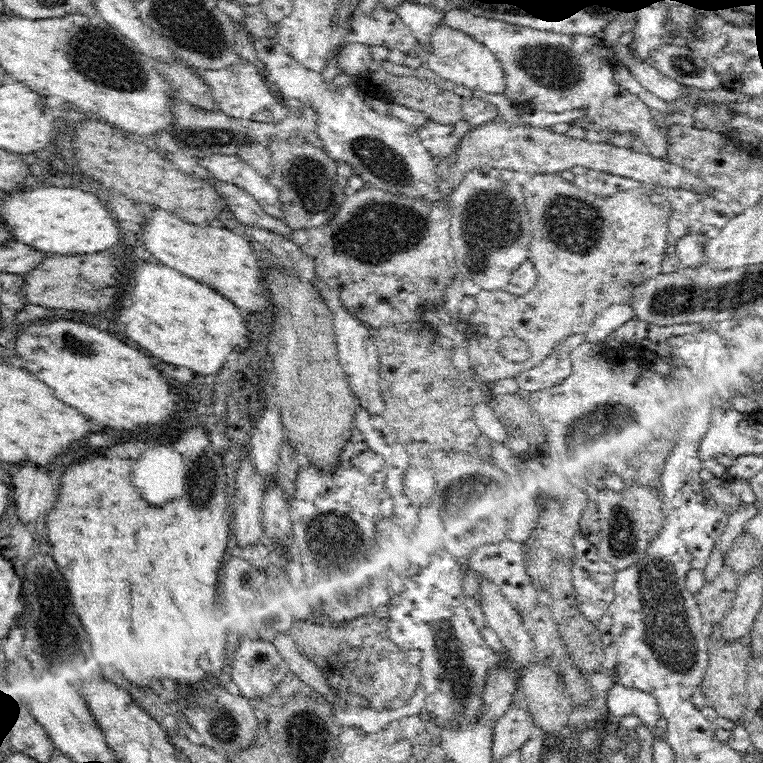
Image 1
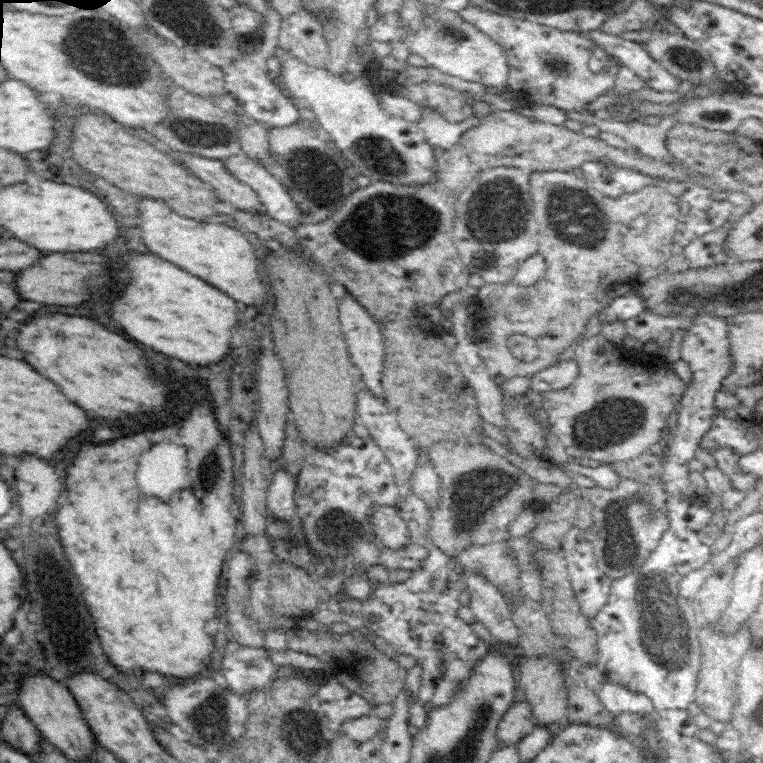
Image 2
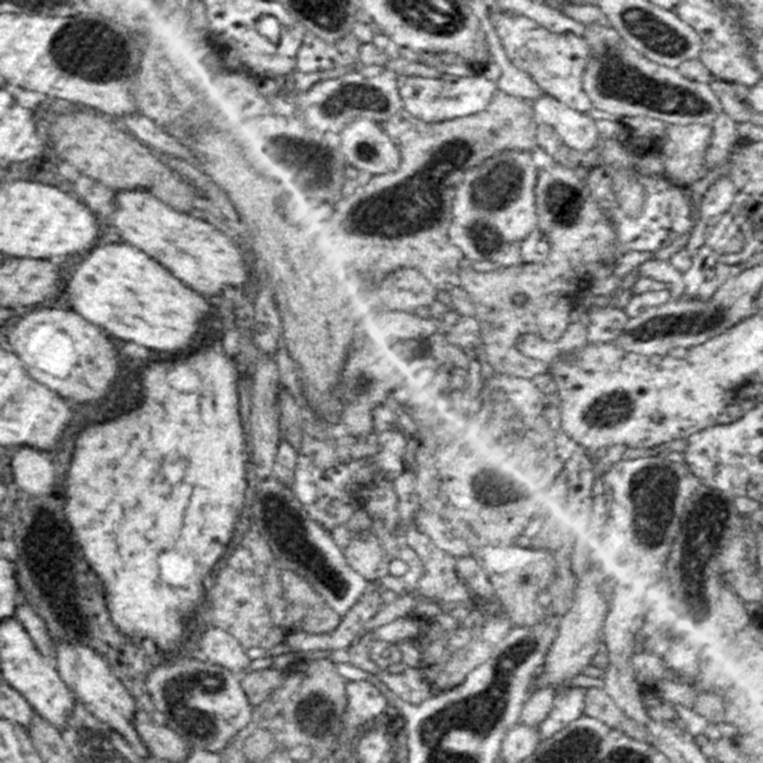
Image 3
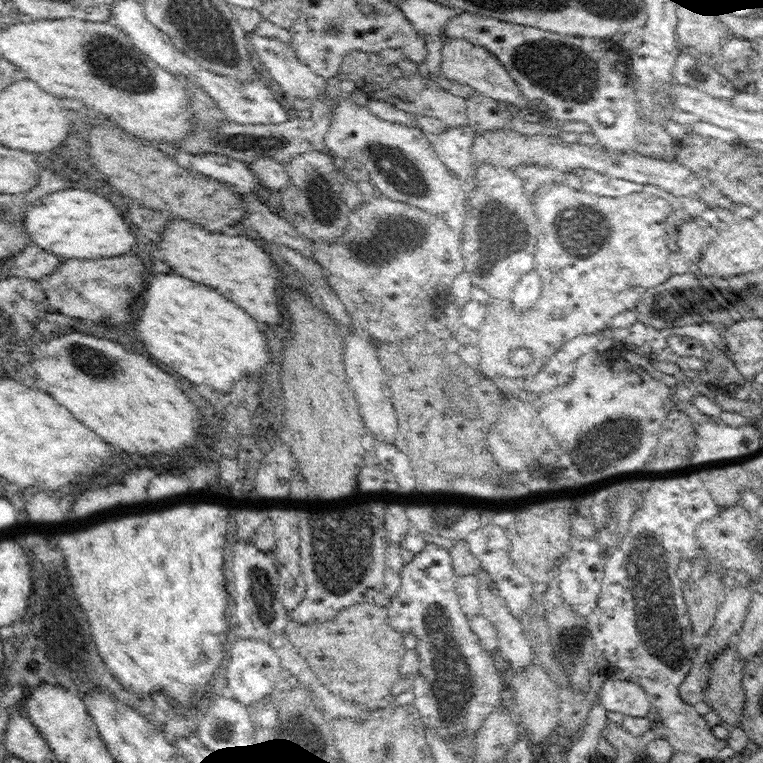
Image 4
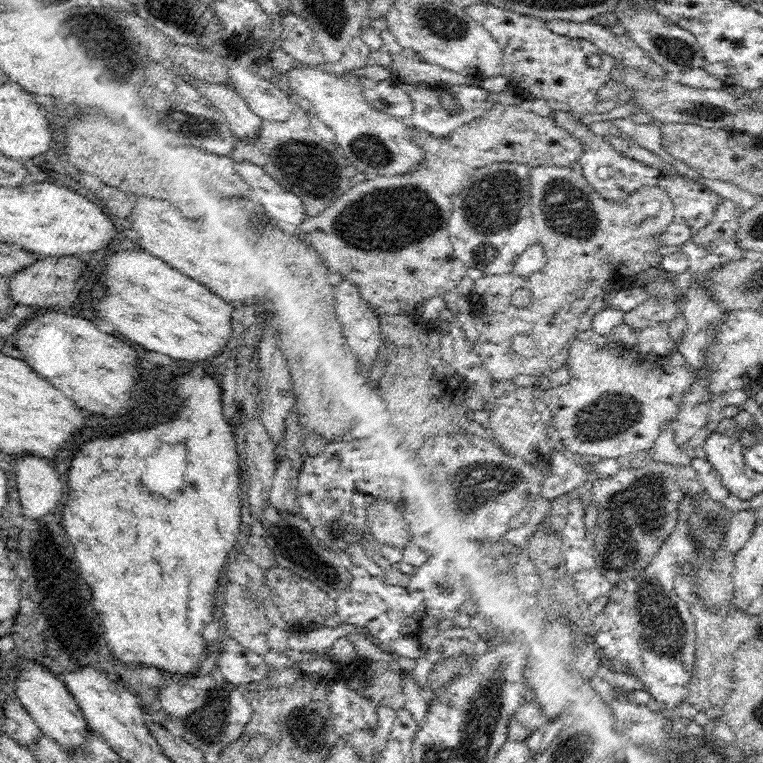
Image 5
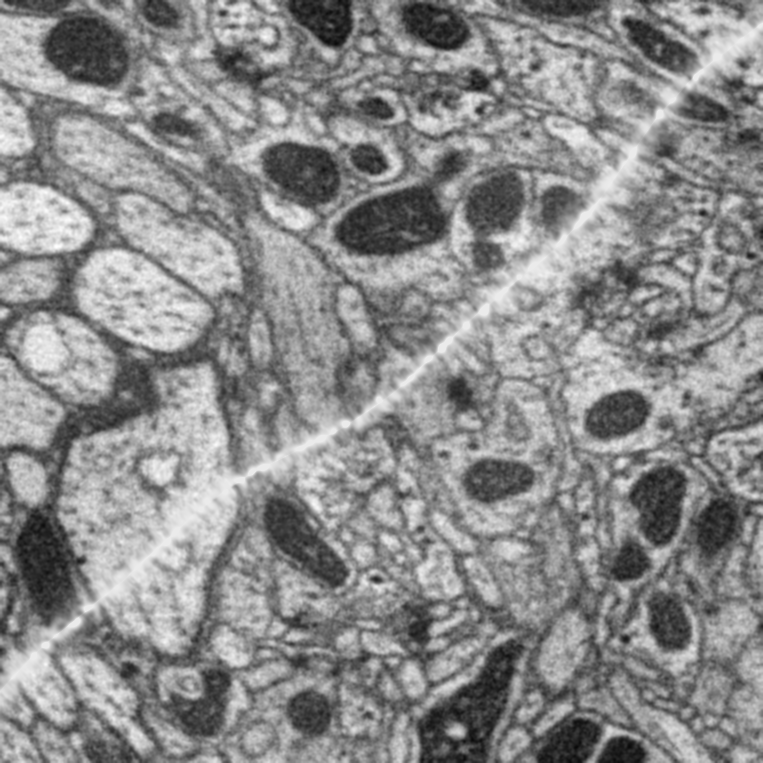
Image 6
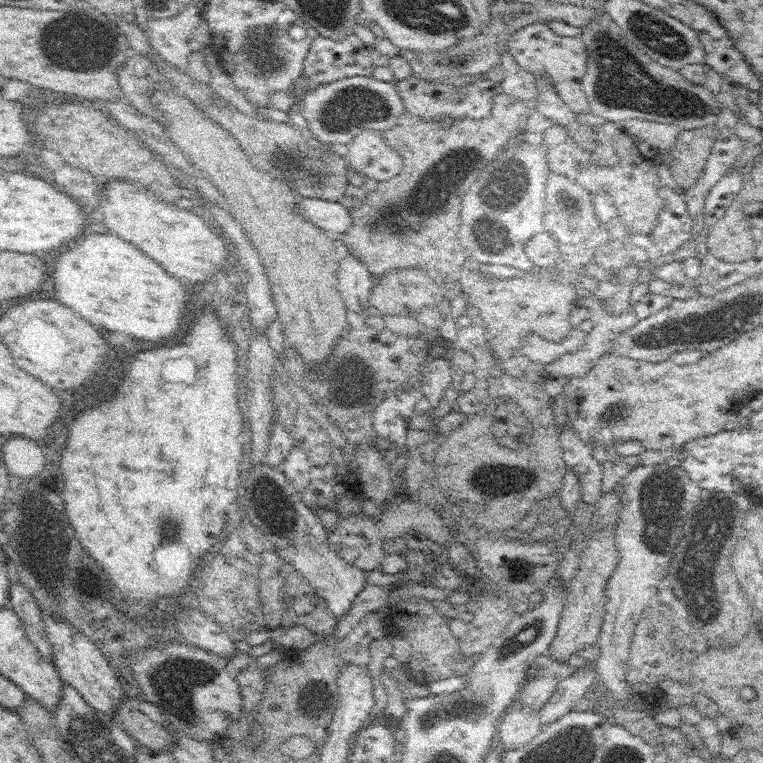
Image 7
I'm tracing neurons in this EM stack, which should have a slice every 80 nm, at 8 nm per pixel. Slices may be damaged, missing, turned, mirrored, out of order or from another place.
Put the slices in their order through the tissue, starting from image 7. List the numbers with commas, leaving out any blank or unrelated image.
7, 3, 6, 5, 2, 1, 4

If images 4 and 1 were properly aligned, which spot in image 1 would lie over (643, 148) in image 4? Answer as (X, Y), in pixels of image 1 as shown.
(636, 144)

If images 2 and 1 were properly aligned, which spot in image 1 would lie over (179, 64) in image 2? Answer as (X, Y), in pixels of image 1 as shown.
(173, 67)

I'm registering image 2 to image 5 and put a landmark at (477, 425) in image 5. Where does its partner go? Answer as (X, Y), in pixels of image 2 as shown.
(480, 429)

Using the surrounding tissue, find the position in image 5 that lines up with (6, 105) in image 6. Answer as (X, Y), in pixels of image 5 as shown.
(13, 105)

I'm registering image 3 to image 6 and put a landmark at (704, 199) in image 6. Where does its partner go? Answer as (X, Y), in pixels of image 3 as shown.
(695, 197)

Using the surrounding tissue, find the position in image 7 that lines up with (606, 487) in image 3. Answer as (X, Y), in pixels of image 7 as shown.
(611, 493)

